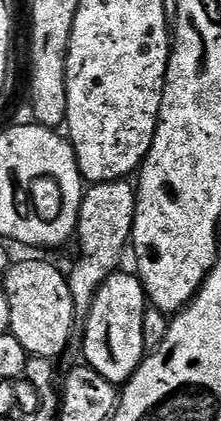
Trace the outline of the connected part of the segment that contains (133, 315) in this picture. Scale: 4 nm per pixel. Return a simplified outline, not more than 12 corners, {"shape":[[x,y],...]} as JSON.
{"shape":[[140,277],[96,290],[84,359],[123,385],[146,358]]}

